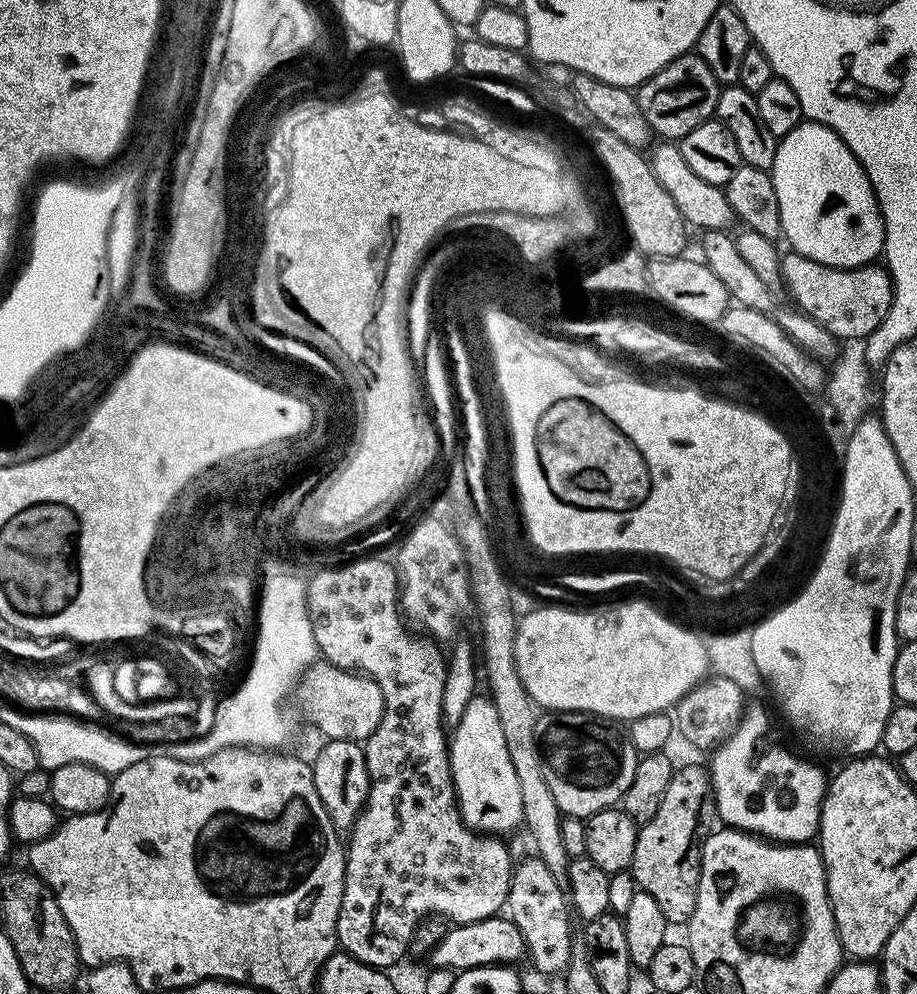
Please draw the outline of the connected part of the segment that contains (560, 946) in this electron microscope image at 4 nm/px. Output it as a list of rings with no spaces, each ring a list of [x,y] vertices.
[[[535,854],[529,856],[529,860],[524,860],[521,864],[519,861],[512,869],[506,916],[514,926],[518,926],[524,939],[527,959],[532,959],[533,966],[540,972],[560,974],[570,962],[574,939],[574,916],[570,911],[570,900],[565,889],[558,886],[554,874],[550,874],[546,862],[542,862]]]

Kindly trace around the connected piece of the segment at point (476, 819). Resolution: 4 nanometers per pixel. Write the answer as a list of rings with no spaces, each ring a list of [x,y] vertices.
[[[484,694],[472,697],[462,722],[458,722],[450,736],[448,761],[452,767],[452,785],[456,791],[456,804],[464,825],[477,834],[504,834],[523,825],[522,793],[514,765],[506,751],[506,737],[502,735],[502,722],[491,699]]]

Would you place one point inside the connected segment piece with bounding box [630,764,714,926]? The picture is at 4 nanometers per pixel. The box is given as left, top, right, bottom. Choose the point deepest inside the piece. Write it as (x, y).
(666, 865)

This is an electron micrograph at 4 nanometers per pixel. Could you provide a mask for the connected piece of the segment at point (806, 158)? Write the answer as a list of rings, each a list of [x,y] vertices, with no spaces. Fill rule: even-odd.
[[[801,122],[790,134],[779,137],[776,146],[776,157],[771,170],[771,178],[774,182],[774,190],[778,194],[778,210],[782,214],[782,226],[784,227],[782,236],[789,240],[791,251],[800,252],[806,258],[814,262],[822,262],[827,268],[863,268],[865,264],[871,264],[884,251],[884,216],[880,212],[880,203],[876,197],[876,192],[872,188],[870,178],[866,174],[864,167],[858,162],[858,158],[842,142],[842,138],[834,130],[830,130],[824,124],[814,124],[811,122]]]

